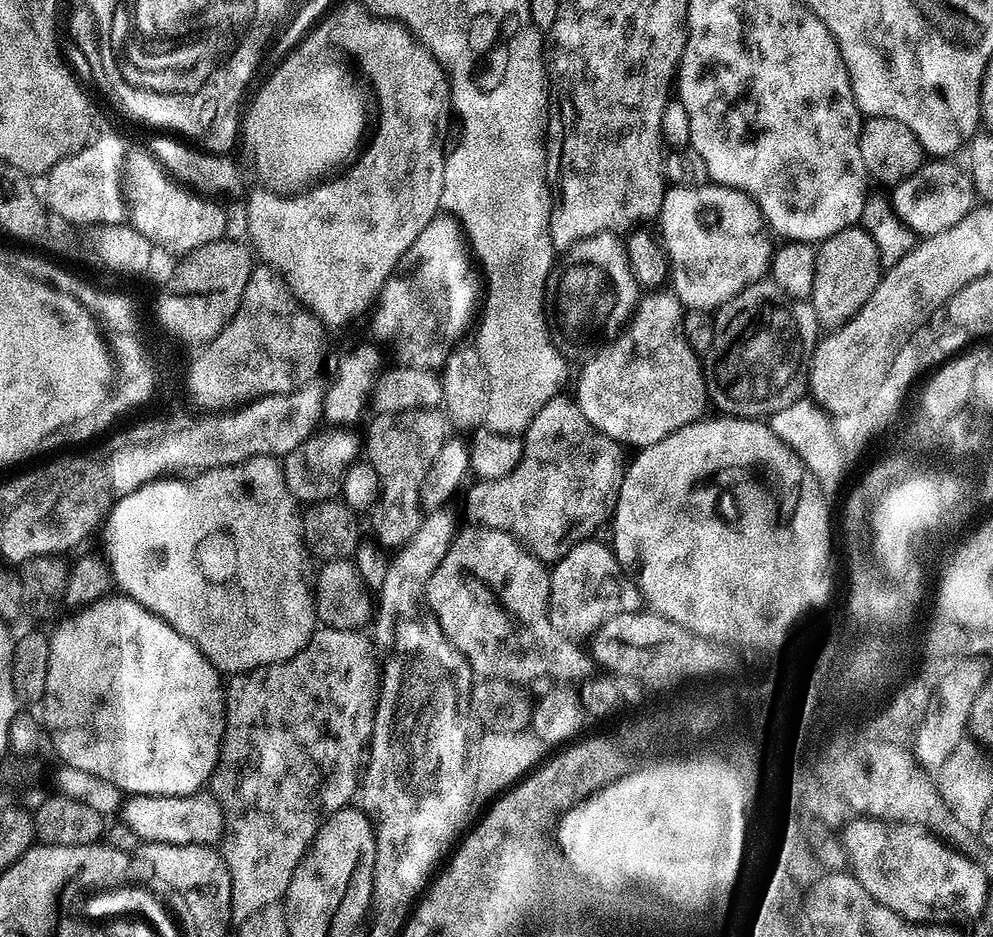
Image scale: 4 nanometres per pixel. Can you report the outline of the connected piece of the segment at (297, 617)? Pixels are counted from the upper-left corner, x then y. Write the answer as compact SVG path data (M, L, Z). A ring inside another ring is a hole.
M255 456L249 460L243 460L240 464L227 464L221 468L209 468L208 471L193 475L193 480L184 480L188 478L161 478L159 480L153 480L152 483L144 484L139 491L130 493L123 500L119 500L115 503L115 507L109 509L106 523L103 525L104 530L104 549L102 549L103 555L106 557L108 567L112 570L112 578L115 587L119 589L125 596L129 596L134 602L138 602L146 610L156 613L161 616L170 627L174 630L178 630L178 634L182 634L182 638L186 638L190 642L194 642L194 646L198 646L198 650L207 658L207 660L214 665L216 671L221 674L235 674L238 672L249 672L255 668L261 668L267 664L277 664L283 660L289 660L294 658L294 654L298 654L306 646L306 642L310 642L312 633L316 631L318 627L318 621L316 619L316 605L314 603L314 592L310 587L310 580L304 577L304 556L306 557L306 549L304 546L304 537L302 535L302 516L296 507L298 507L298 501L296 497L290 494L290 490L286 486L284 481L284 470L281 461L275 456Z

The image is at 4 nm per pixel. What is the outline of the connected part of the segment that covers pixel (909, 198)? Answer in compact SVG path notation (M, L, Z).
M948 160L927 161L914 175L911 175L910 178L904 179L902 183L893 187L892 192L894 194L891 193L890 196L892 206L900 220L917 235L940 234L942 230L956 225L974 206L974 193L972 191L971 181L961 169L959 171L950 163L952 162Z

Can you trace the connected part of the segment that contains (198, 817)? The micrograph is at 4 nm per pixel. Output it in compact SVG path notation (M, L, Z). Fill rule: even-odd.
M201 790L189 796L134 796L122 804L122 823L148 844L219 845L224 832L224 816L211 791Z

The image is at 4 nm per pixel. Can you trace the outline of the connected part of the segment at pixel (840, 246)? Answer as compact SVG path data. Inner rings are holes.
M863 227L843 228L838 234L834 234L828 240L823 241L816 248L814 290L812 291L812 299L810 301L814 306L814 314L817 320L820 321L825 329L835 330L843 326L850 318L859 316L866 298L870 298L870 294L874 294L881 275L880 255L870 238L870 234L865 232Z

